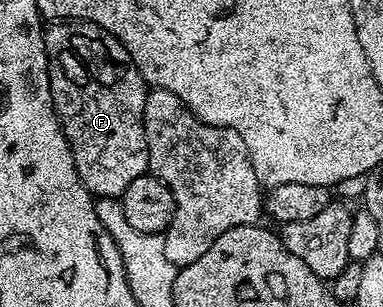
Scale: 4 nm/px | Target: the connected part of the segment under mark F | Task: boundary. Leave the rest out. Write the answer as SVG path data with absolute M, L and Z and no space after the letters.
M55 21L44 30L43 40L47 50L47 72L51 86L51 100L59 118L61 129L69 141L77 173L92 196L101 199L119 199L137 177L148 174L147 142L145 141L145 101L148 86L129 57L125 45L105 29L82 21Z

